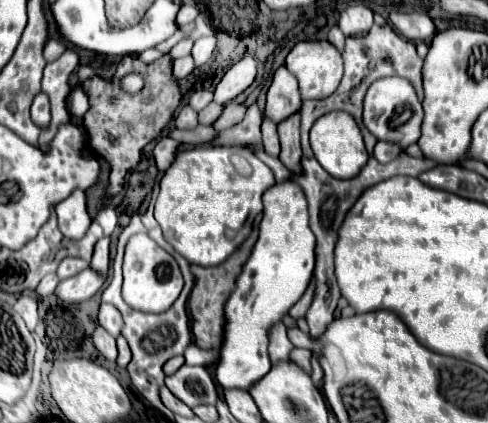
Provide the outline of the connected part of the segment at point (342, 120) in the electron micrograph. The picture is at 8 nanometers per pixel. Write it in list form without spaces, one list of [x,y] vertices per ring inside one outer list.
[[[330,111],[324,117],[320,117],[310,129],[310,145],[314,149],[314,157],[318,159],[318,163],[332,177],[338,177],[338,179],[358,175],[362,165],[368,161],[368,153],[366,153],[366,147],[362,141],[360,127],[356,125],[354,117],[346,111]]]

